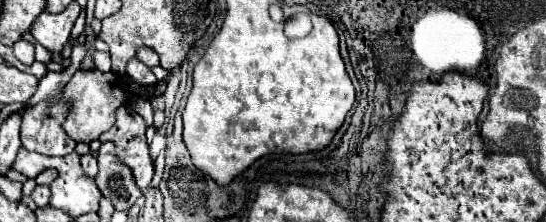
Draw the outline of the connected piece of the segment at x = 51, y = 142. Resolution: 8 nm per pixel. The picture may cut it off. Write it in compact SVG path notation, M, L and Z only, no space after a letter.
M63 93L57 101L41 101L33 107L27 107L23 111L21 125L23 147L49 157L69 155L75 149L75 141L63 129L69 109L71 105L63 99Z

